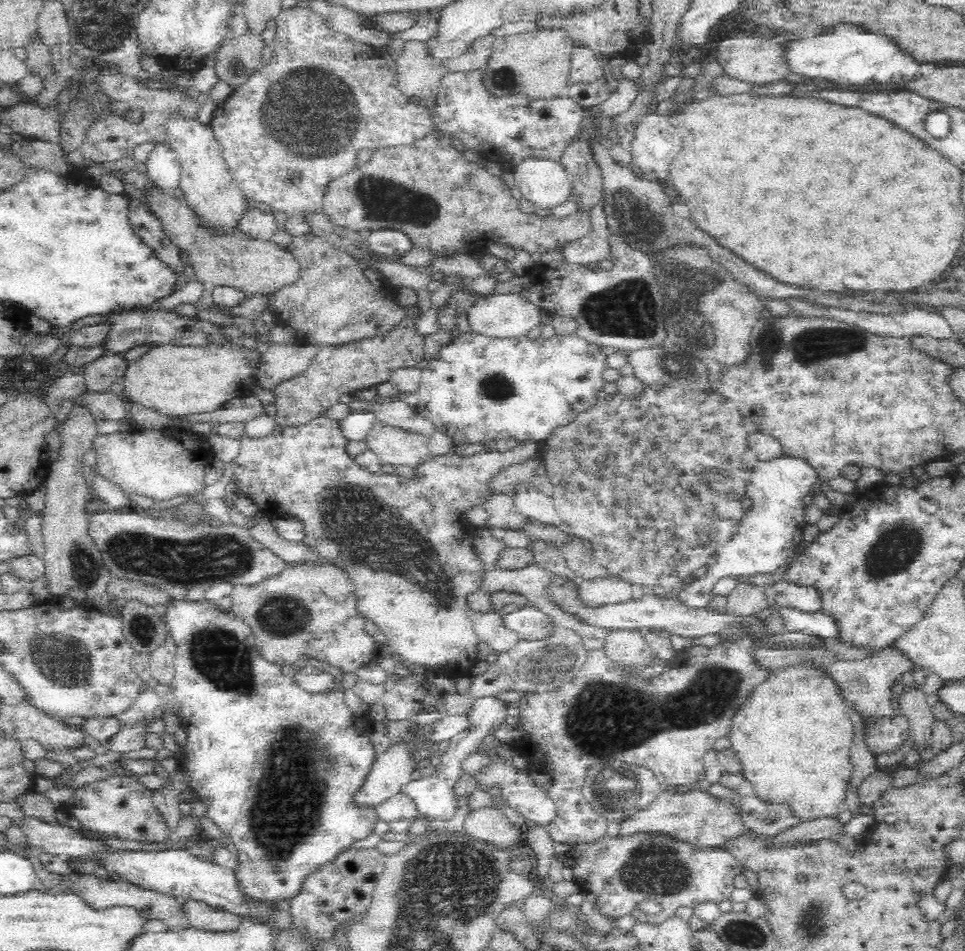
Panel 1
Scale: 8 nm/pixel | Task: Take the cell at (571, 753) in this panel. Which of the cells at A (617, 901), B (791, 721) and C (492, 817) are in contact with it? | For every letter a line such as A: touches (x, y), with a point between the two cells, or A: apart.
A: touches (592, 841)
B: touches (744, 703)
C: apart

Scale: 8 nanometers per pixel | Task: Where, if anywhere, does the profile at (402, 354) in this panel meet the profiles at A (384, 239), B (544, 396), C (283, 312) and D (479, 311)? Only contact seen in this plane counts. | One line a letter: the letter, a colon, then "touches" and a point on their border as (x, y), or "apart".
A: apart
B: touches (378, 384)
C: touches (369, 336)
D: apart

